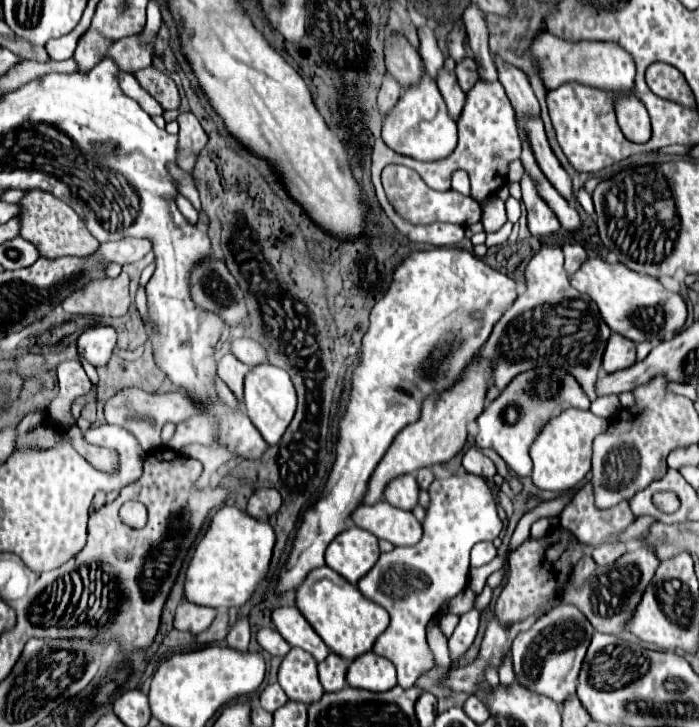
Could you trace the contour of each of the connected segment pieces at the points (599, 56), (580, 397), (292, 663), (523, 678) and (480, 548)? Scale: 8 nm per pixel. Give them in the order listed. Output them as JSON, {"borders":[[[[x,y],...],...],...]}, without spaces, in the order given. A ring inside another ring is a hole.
{"borders":[[[[543,32],[529,46],[529,52],[531,52],[531,60],[537,66],[545,88],[555,90],[569,80],[577,80],[581,84],[611,92],[613,102],[615,102],[617,122],[619,122],[623,134],[631,142],[647,142],[651,138],[649,114],[647,114],[643,102],[635,96],[635,64],[633,64],[633,58],[623,48],[619,48],[617,44],[605,44],[605,42],[571,44],[561,38],[555,38],[549,32]]],[[[533,368],[515,376],[509,386],[501,390],[501,394],[481,412],[477,418],[479,432],[475,442],[479,448],[493,448],[517,476],[531,476],[529,448],[535,442],[539,430],[553,416],[559,416],[571,406],[589,410],[589,398],[581,384],[563,368]]],[[[291,648],[279,668],[279,684],[293,702],[317,702],[325,690],[317,676],[317,662],[303,650]]],[[[573,604],[555,606],[549,614],[541,616],[527,632],[521,632],[513,640],[511,654],[515,666],[515,680],[523,688],[529,688],[533,694],[551,698],[561,708],[565,700],[577,694],[581,662],[585,658],[593,632],[595,628]]],[[[481,542],[477,546],[473,546],[471,550],[471,566],[479,568],[489,564],[493,558],[497,556],[497,548],[493,546],[493,542]]]]}

